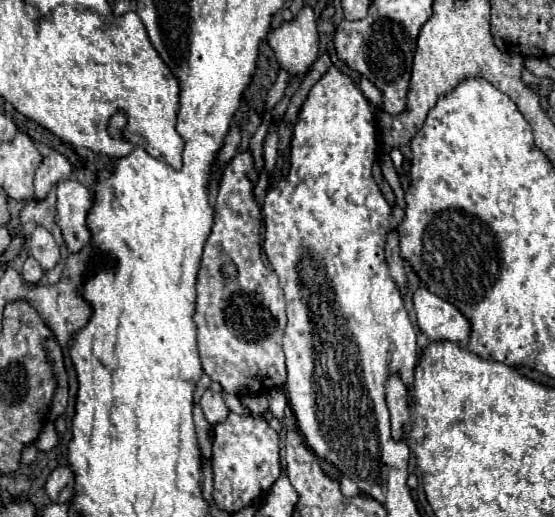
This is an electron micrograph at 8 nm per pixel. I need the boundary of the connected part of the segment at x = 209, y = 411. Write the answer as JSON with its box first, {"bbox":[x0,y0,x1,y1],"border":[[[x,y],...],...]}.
{"bbox":[200,389,230,425],"border":[[[206,389],[204,395],[200,397],[200,407],[204,411],[204,417],[208,419],[210,425],[216,425],[216,423],[222,423],[226,421],[230,409],[226,407],[224,399],[220,393],[214,393],[212,389]]]}

